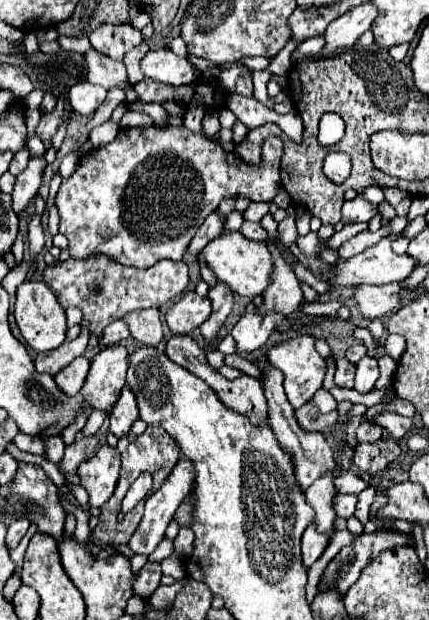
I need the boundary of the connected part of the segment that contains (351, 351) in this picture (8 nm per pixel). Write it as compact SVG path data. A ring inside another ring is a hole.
M360 342L360 344L354 344L354 346L350 346L348 348L348 352L346 352L346 358L352 362L352 364L356 364L360 358L364 358L368 354L368 348Z

